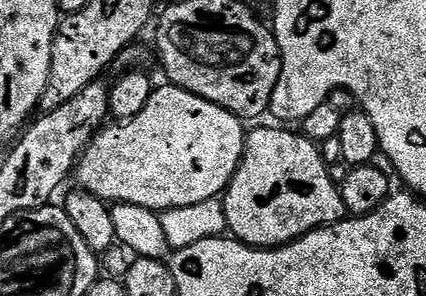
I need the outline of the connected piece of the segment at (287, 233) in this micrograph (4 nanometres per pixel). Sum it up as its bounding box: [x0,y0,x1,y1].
[223,126,347,249]

